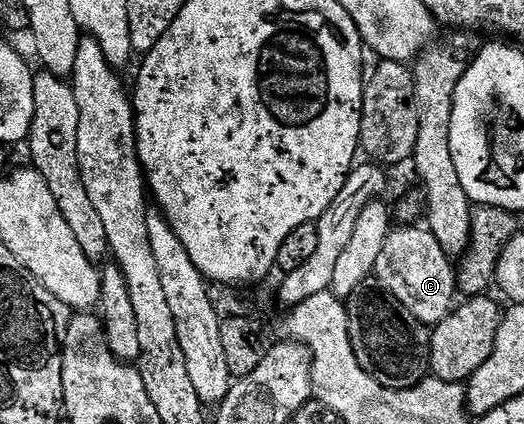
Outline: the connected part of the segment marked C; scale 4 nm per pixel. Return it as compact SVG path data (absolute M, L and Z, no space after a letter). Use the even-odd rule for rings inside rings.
M411 227L392 228L377 259L374 276L392 295L401 299L421 323L434 327L444 321L457 304L457 269L452 258L441 251L441 243L437 243L430 229L407 228Z

